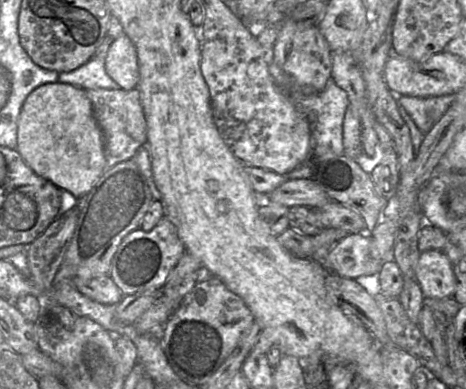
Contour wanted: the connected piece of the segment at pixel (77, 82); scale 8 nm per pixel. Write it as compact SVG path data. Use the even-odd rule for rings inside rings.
M93 56L74 70L61 72L58 82L71 84L84 90L120 89L120 86L106 72L105 57L98 56Z

